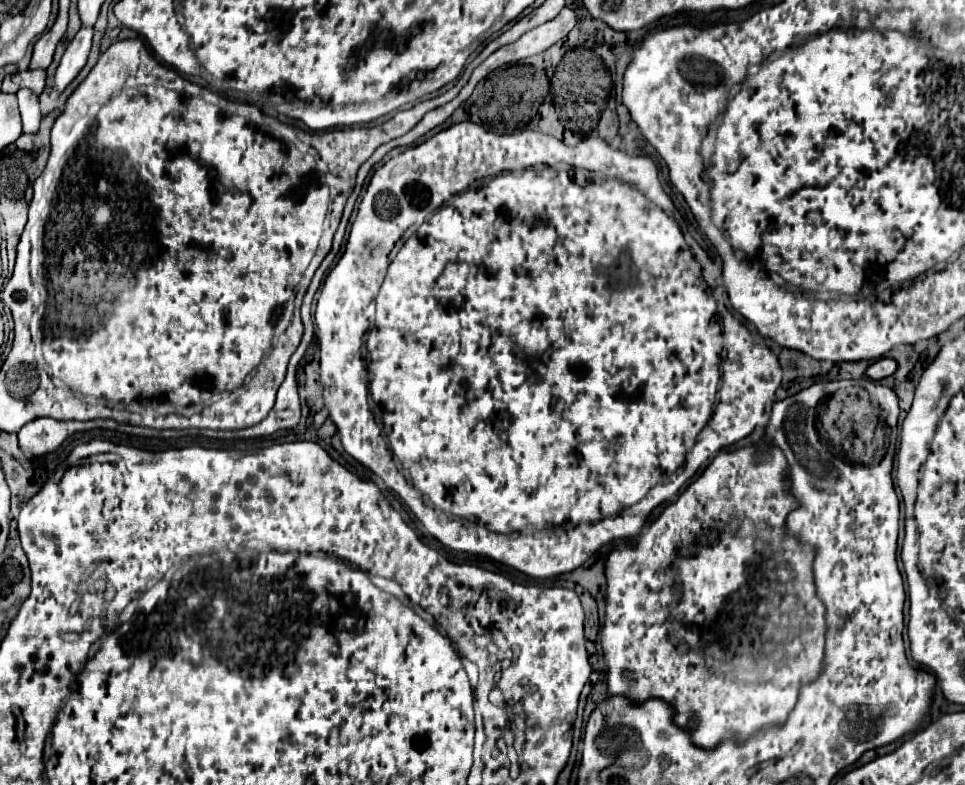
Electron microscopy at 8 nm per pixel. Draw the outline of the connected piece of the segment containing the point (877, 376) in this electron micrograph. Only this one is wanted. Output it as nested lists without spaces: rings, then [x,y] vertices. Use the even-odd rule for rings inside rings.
[[[880,358],[880,360],[872,362],[866,368],[866,376],[870,380],[882,380],[882,378],[894,374],[894,370],[896,370],[896,360],[892,360],[892,358]]]

